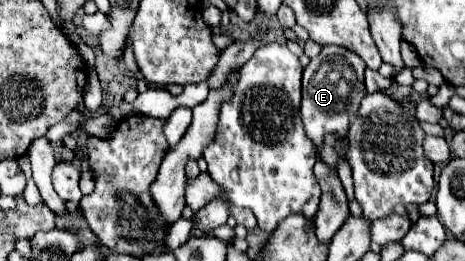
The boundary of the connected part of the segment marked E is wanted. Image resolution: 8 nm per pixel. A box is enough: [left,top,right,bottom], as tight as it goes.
[301,45,365,149]

